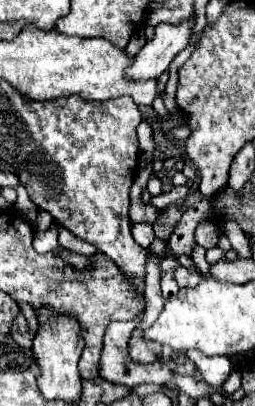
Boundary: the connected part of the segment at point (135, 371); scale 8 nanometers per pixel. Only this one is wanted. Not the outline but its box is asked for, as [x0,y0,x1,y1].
[100,315,172,387]

